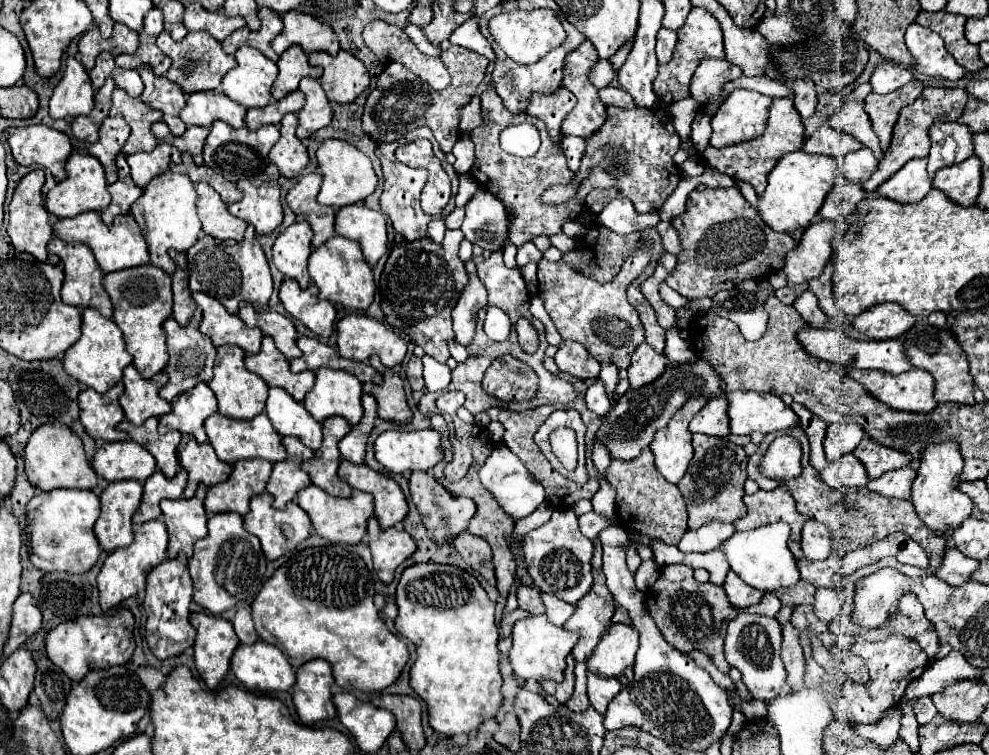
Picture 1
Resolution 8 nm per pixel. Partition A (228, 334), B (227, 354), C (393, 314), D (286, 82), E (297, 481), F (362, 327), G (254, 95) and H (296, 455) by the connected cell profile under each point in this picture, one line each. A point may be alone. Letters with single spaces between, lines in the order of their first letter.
A
B
C
D
E H
F
G

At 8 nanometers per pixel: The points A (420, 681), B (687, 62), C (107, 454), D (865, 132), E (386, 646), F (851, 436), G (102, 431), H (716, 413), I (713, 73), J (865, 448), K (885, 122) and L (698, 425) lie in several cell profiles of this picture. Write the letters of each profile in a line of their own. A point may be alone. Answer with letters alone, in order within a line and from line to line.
A
B
C
D
E
F
G
H L
I
J
K

